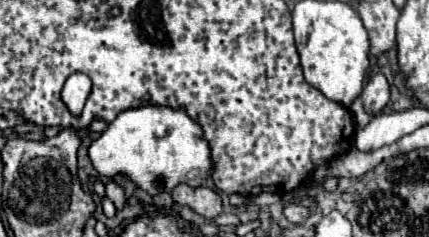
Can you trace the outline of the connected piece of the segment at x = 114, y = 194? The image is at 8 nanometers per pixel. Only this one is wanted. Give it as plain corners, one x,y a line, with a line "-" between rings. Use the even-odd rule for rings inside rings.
112,180
106,184
106,196
114,202
114,206
118,208
118,212
124,208
126,204
126,198
124,198
124,190
120,186
116,186

